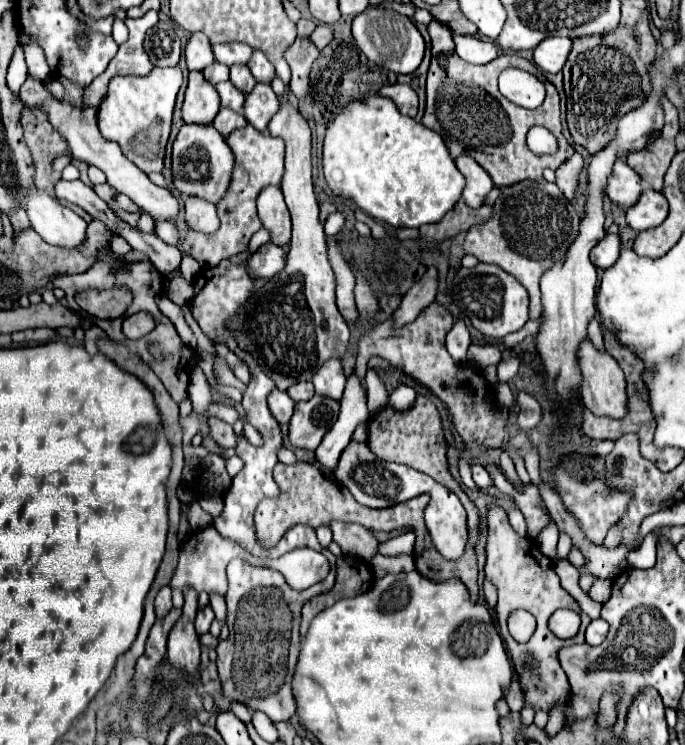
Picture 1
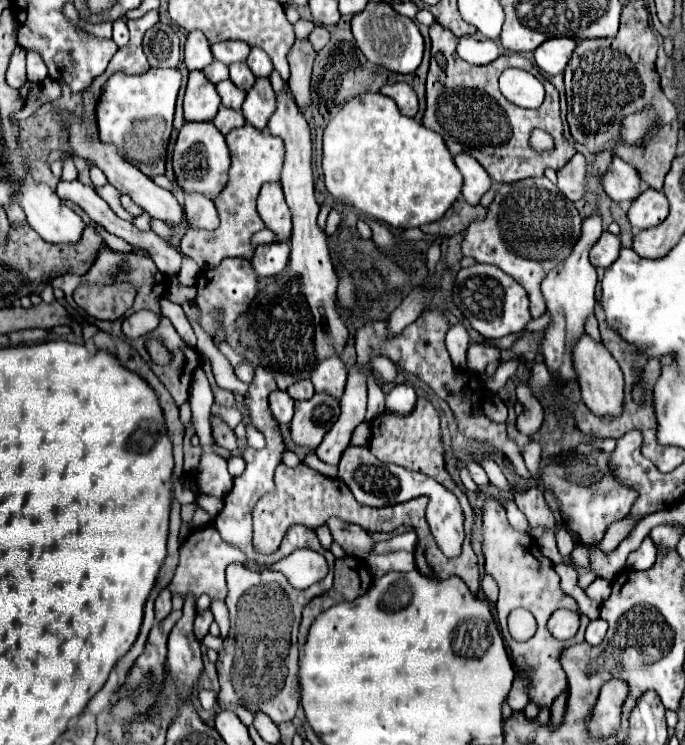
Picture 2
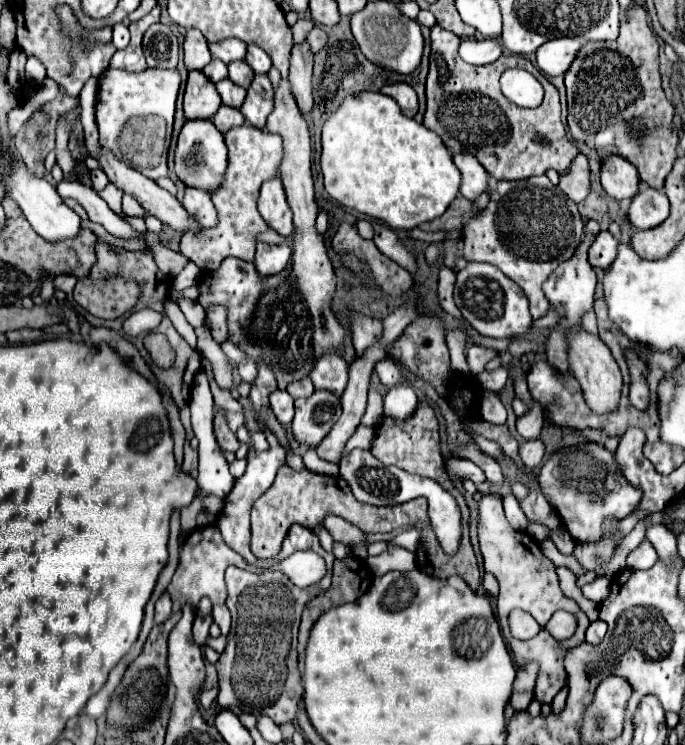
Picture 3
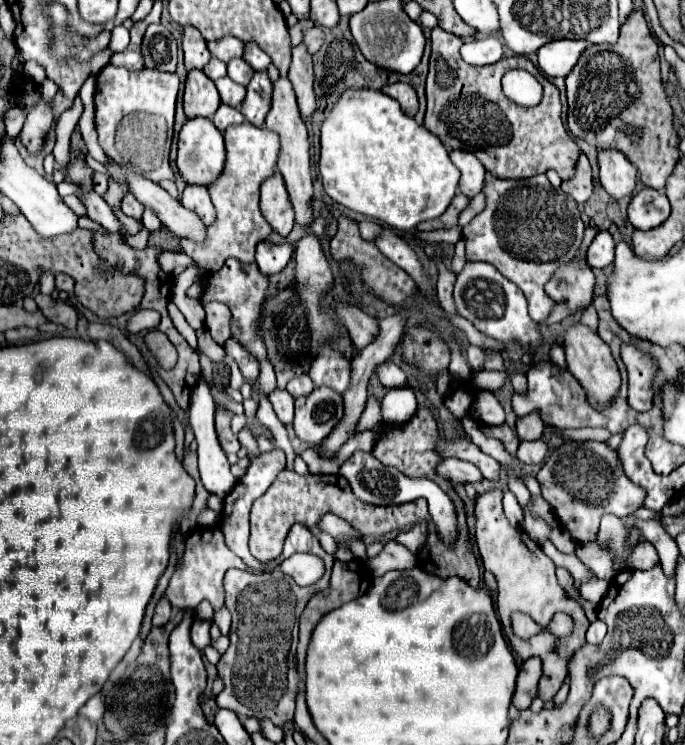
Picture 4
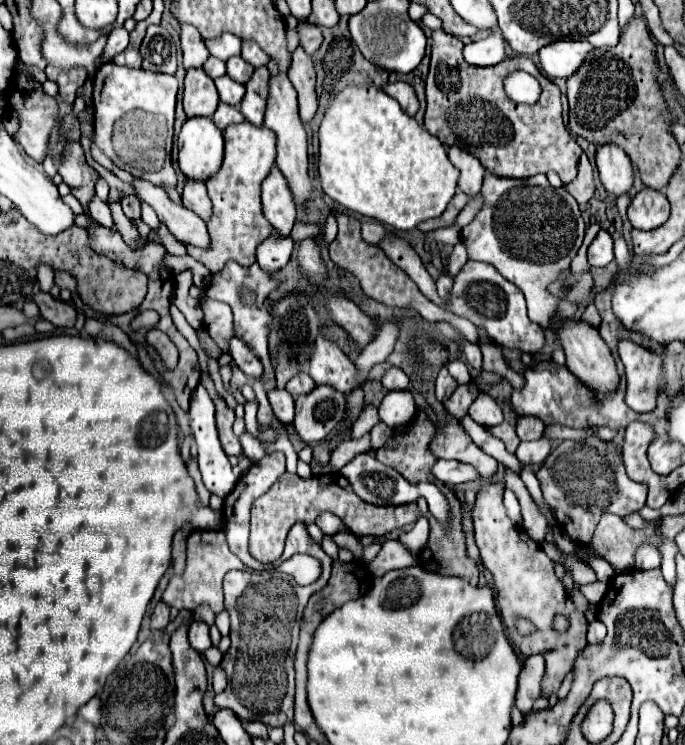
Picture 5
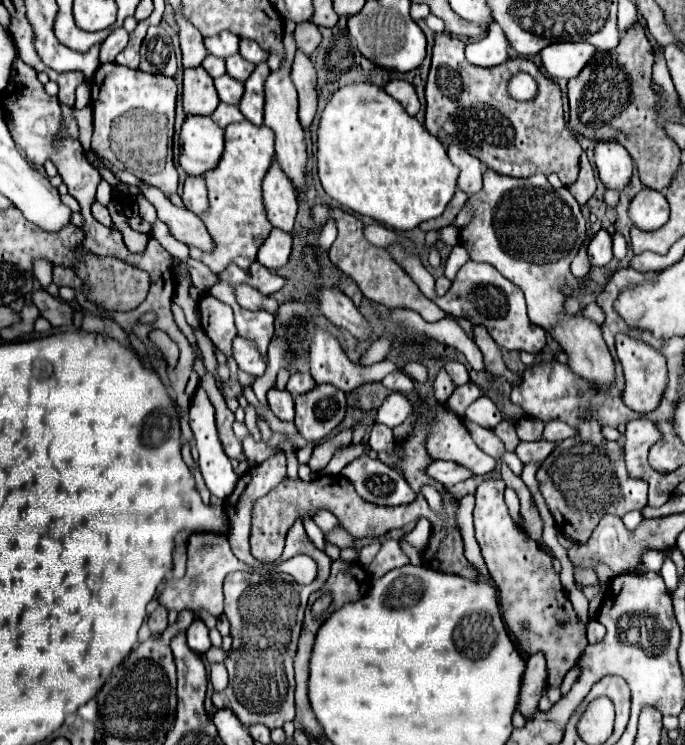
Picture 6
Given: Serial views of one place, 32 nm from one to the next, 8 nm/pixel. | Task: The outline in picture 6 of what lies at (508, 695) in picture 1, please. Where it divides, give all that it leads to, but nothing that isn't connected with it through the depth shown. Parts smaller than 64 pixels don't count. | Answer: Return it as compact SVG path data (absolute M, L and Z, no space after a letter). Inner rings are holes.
M532 654L526 662L526 672L520 682L520 704L518 710L524 718L532 718L538 712L538 700L544 694L546 682L546 660L544 654Z

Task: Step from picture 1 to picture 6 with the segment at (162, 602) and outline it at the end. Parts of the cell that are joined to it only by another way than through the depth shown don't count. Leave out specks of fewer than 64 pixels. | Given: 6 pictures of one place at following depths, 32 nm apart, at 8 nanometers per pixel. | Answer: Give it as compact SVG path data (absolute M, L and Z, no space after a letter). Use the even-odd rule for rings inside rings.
M158 604L156 610L148 618L148 628L152 634L160 634L166 630L166 626L168 626L168 610Z

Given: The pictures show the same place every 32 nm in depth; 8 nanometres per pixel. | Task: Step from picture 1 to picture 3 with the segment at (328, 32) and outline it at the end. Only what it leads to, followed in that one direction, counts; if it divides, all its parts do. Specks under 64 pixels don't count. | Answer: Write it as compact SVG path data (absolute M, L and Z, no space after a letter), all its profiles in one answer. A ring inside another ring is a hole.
M314 26L314 28L310 30L308 38L306 38L306 42L308 42L310 48L312 48L312 52L318 52L318 50L326 44L326 40L328 40L328 34L326 34L322 28L318 28L318 26Z

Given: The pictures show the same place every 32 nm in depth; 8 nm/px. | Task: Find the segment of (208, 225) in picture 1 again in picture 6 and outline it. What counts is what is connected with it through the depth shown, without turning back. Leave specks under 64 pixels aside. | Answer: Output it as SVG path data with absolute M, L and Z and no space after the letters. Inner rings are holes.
M192 176L186 178L182 200L184 200L184 206L198 216L202 216L202 212L208 210L208 192L206 192L206 184L200 176L198 178L192 178Z

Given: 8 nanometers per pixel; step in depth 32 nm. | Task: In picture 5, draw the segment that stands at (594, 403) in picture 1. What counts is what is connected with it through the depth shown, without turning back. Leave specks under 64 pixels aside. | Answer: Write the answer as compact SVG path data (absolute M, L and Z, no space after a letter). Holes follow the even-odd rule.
M582 320L580 322L568 322L560 330L560 342L562 342L562 348L566 352L566 366L568 366L568 370L576 378L580 378L580 382L584 382L598 400L604 400L606 396L610 396L618 388L620 376L616 372L616 362L614 362L614 358L610 354L610 348L600 338L596 328L588 326Z

